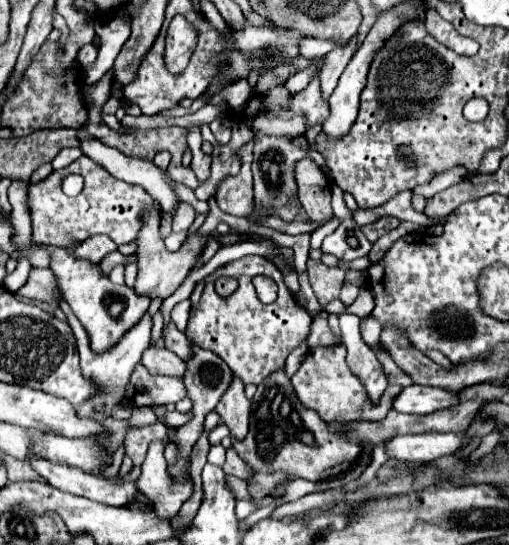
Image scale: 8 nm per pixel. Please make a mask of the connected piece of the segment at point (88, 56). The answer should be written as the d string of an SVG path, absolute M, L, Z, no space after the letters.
M86 45L86 47L82 47L80 53L78 53L78 61L80 61L80 65L82 65L82 67L88 67L88 65L96 59L96 53L98 53L98 49L96 49L94 45Z

